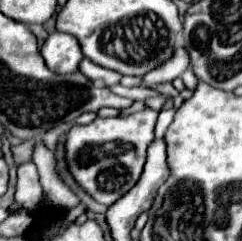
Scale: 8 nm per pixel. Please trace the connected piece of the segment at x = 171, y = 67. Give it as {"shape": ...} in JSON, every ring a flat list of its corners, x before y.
{"shape":[[176,49,176,55,172,55,172,59,164,63,164,67,158,67,156,71,150,71,150,75,144,75,144,83,150,85,150,83,174,81,186,69,188,69,188,53,184,49]]}

